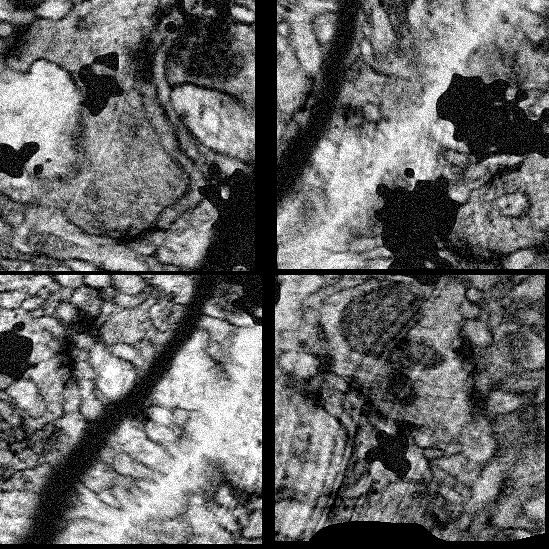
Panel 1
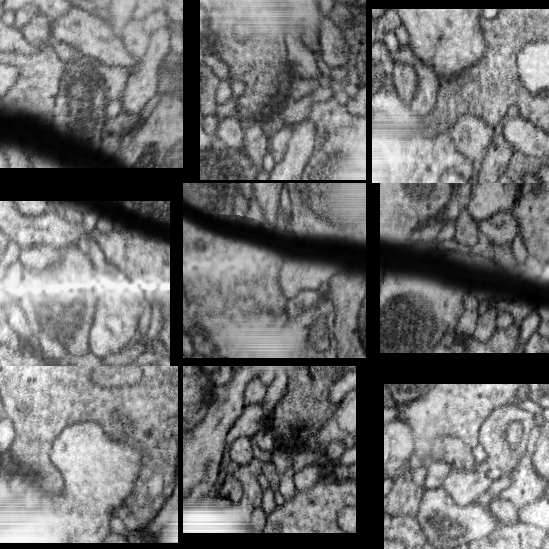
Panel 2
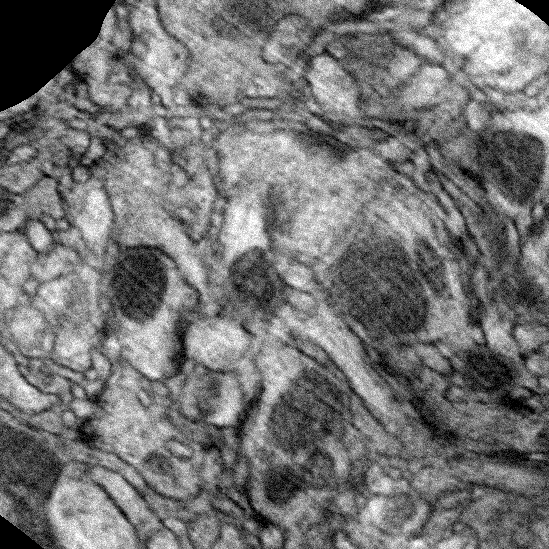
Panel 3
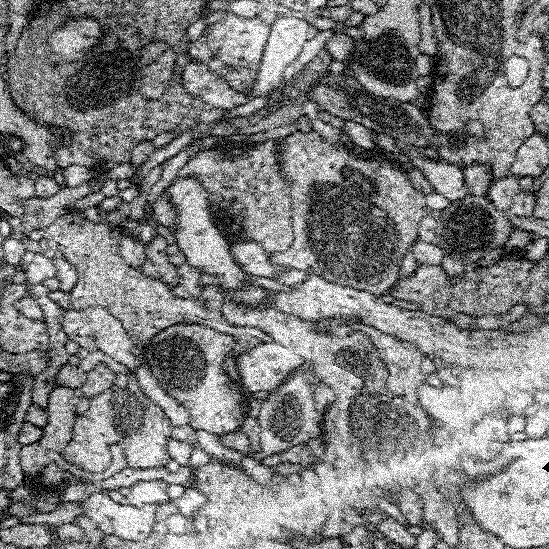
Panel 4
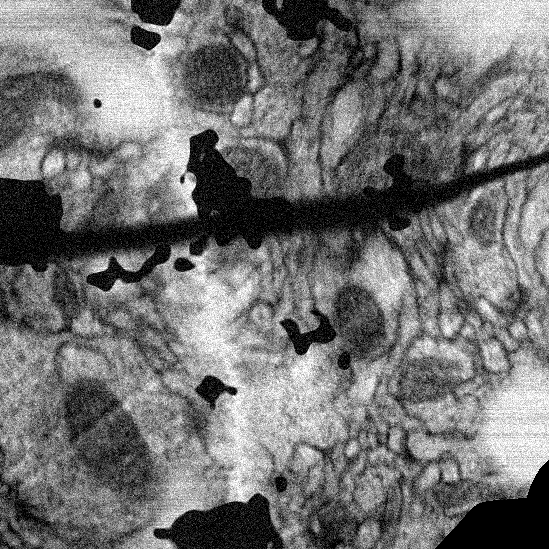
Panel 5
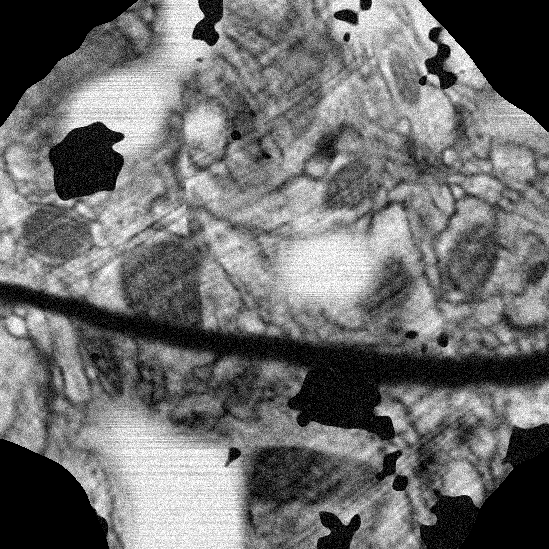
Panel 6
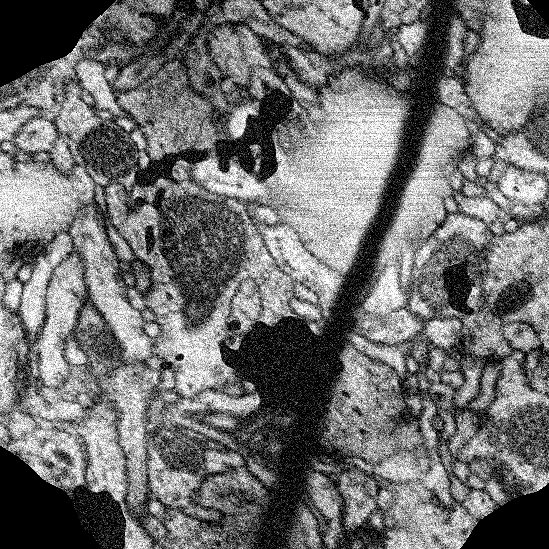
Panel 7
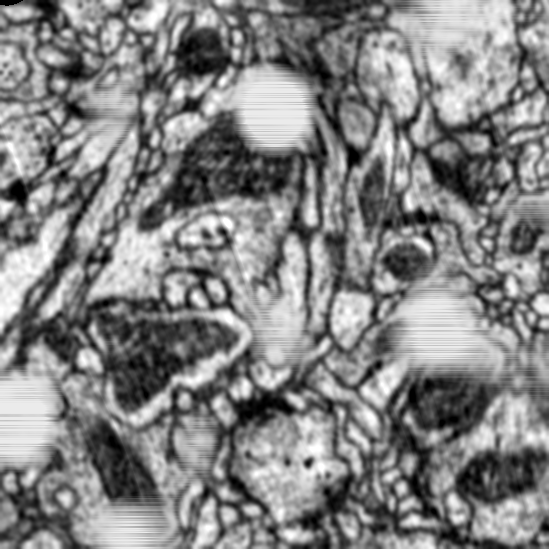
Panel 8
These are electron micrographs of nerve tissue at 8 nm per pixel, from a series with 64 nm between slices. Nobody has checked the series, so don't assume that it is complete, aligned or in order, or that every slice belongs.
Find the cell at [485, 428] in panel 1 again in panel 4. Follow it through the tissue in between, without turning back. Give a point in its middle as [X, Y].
[427, 540]

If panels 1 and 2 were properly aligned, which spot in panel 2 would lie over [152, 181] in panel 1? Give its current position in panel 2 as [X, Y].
[161, 372]

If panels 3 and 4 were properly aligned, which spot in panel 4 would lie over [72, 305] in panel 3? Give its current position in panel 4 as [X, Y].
[122, 409]

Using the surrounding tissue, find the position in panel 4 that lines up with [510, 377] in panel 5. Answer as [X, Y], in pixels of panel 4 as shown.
[127, 505]

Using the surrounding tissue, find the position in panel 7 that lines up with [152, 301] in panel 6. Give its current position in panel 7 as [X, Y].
[187, 251]

